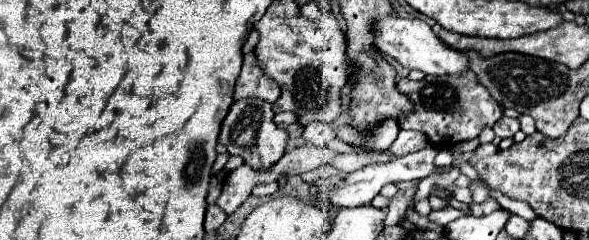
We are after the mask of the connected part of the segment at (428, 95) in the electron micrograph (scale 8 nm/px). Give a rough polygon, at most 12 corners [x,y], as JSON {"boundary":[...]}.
{"boundary":[[465,75],[403,77],[417,103],[399,127],[441,149],[477,137],[503,115]]}

